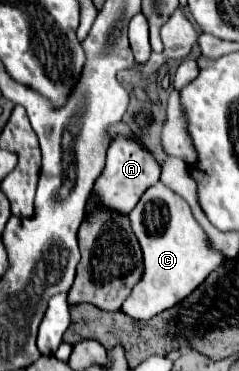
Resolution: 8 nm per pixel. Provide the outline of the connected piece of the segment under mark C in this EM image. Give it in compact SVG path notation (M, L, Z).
M163 183L151 185L141 195L129 221L143 251L143 275L121 307L121 311L131 319L147 321L183 301L215 267L219 267L219 263L223 263L223 257L209 249L207 237L193 219L187 203Z

